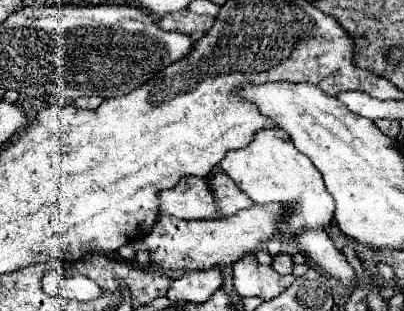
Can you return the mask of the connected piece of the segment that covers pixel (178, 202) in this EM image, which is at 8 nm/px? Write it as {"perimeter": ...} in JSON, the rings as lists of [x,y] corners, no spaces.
{"perimeter":[[[185,177],[175,189],[159,193],[161,215],[173,215],[179,219],[221,219],[219,207],[211,197],[207,179]]]}

